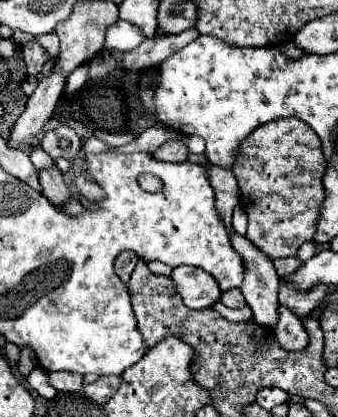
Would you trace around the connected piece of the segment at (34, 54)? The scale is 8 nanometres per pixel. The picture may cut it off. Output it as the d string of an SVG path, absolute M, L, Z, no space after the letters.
M29 41L23 45L23 59L29 71L29 77L35 77L41 73L43 65L51 59L51 55L37 43L37 41Z

